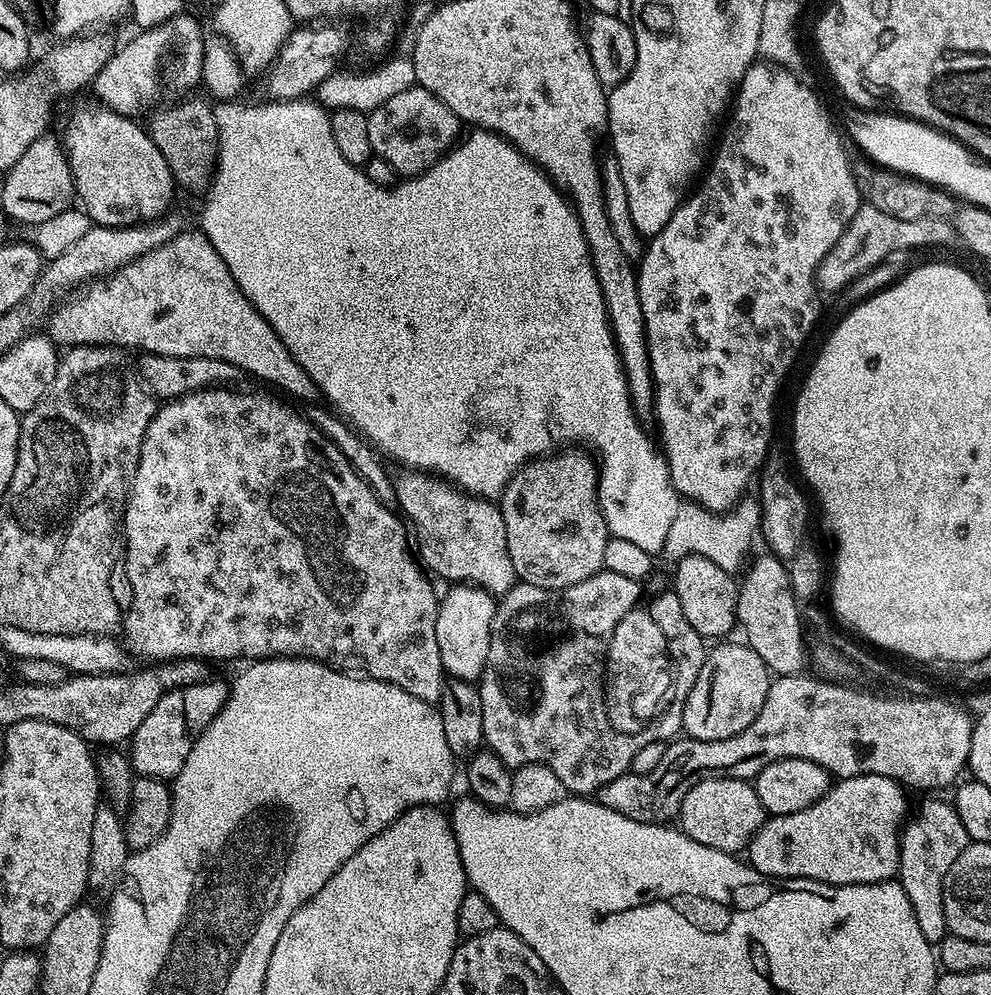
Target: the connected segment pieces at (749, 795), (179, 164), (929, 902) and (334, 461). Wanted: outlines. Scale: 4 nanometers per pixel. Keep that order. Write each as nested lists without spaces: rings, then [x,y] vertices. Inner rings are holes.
[[[714,778],[698,782],[686,794],[686,798],[682,798],[678,827],[690,838],[694,838],[694,842],[702,842],[702,846],[740,854],[747,849],[765,819],[762,802],[758,802],[756,789],[749,781]]]
[[[184,98],[167,106],[161,106],[151,113],[152,121],[146,124],[148,137],[162,150],[166,166],[170,166],[172,179],[188,192],[203,193],[214,179],[218,155],[218,116],[207,99]]]
[[[924,800],[920,809],[905,823],[900,833],[900,870],[898,882],[910,898],[914,918],[929,944],[936,946],[949,935],[944,913],[944,879],[954,866],[954,858],[969,846],[966,826],[958,818],[955,803],[944,800]]]
[[[228,386],[203,388],[161,403],[150,426],[146,426],[144,431],[138,466],[128,485],[122,525],[122,572],[124,568],[124,576],[132,587],[132,601],[126,604],[122,616],[122,640],[129,653],[136,658],[145,656],[148,662],[171,662],[185,658],[199,658],[205,662],[255,662],[277,658],[317,660],[335,672],[381,680],[406,690],[406,694],[414,694],[414,698],[422,702],[439,705],[446,673],[442,666],[442,654],[438,654],[438,638],[434,634],[438,592],[436,596],[429,573],[422,567],[421,561],[414,558],[405,521],[372,493],[372,487],[356,473],[354,466],[350,466],[342,450],[338,450],[330,438],[312,427],[301,413],[299,416],[294,409],[279,404],[275,395],[232,390]]]

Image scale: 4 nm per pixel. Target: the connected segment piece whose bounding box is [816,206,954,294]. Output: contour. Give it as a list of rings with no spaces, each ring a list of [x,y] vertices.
[[[862,206],[854,214],[854,218],[850,218],[846,230],[842,230],[842,238],[834,242],[830,254],[822,258],[816,271],[817,285],[823,291],[825,288],[826,291],[832,292],[831,294],[839,293],[853,280],[857,280],[893,254],[921,248],[927,244],[944,246],[947,245],[948,239],[953,239],[953,236],[953,225],[947,219],[906,222],[902,218],[890,218],[890,214],[882,214],[882,210],[877,208]]]

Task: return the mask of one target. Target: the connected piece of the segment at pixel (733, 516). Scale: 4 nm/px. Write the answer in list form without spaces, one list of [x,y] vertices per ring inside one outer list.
[[[744,497],[735,507],[724,513],[712,513],[701,507],[700,504],[684,500],[680,503],[677,517],[674,518],[669,533],[662,541],[662,550],[674,562],[688,556],[709,558],[722,570],[735,575],[741,571],[745,563],[744,556],[754,538],[757,539],[760,521],[760,504],[755,497]]]

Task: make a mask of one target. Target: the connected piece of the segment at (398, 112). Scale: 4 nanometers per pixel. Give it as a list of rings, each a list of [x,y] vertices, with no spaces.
[[[419,86],[402,90],[402,94],[394,94],[394,98],[382,102],[382,106],[368,113],[368,125],[373,153],[386,158],[386,162],[390,162],[390,166],[394,166],[394,170],[404,178],[427,172],[428,167],[437,164],[445,152],[456,147],[462,136],[462,121],[454,114],[454,110],[450,110],[450,106],[446,106],[437,96],[430,94],[430,90]]]

